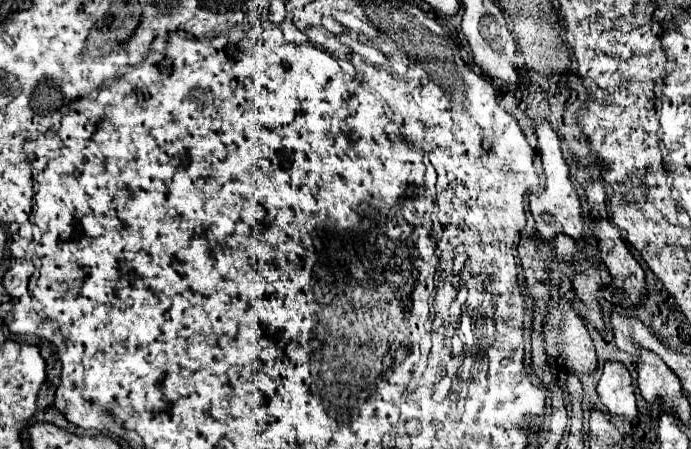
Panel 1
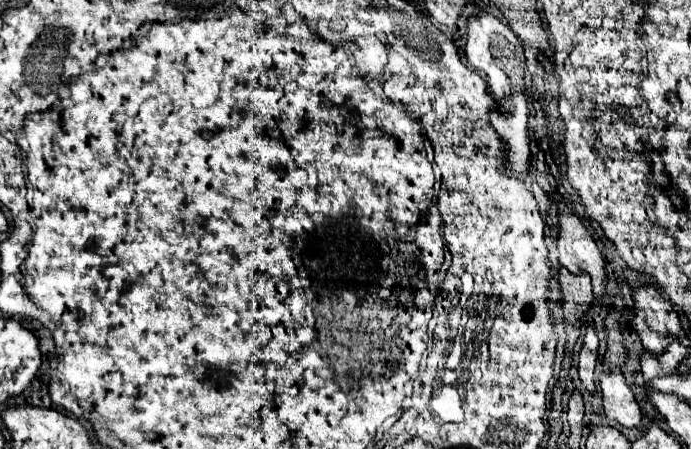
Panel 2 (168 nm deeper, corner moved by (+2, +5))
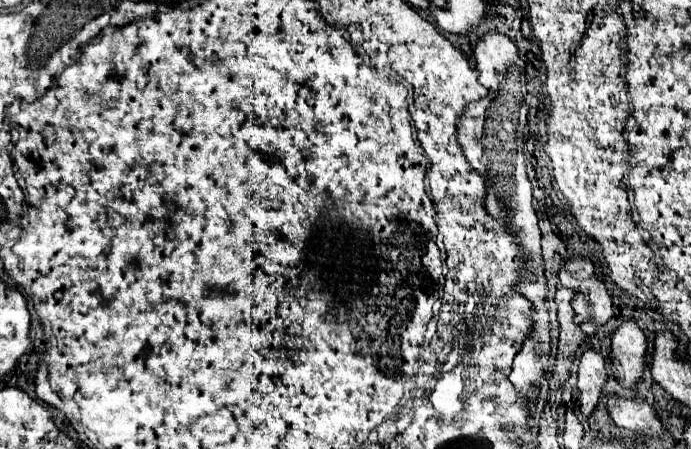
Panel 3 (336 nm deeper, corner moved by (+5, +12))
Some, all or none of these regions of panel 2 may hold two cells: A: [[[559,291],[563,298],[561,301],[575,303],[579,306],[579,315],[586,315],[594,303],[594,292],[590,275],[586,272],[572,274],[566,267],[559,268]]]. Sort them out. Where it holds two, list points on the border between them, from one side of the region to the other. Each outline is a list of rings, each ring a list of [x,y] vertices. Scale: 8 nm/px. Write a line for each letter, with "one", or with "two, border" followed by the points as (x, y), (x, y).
A: one

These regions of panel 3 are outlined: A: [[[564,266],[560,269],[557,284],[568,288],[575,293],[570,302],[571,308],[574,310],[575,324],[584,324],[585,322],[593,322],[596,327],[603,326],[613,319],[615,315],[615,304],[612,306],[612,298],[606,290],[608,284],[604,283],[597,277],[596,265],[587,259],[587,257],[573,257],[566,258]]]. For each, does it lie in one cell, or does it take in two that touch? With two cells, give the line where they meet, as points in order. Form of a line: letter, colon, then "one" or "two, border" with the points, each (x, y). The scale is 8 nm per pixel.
A: one

